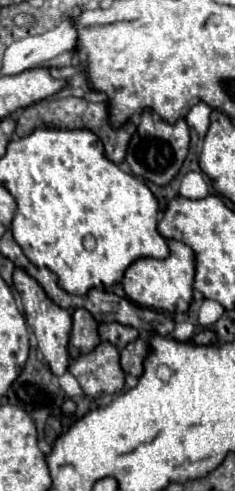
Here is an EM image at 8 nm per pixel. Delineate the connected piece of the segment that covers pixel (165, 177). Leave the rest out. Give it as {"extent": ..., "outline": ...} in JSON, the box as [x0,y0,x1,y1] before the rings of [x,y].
{"extent":[126,110,190,186],"outline":[[[146,110],[142,114],[142,120],[138,124],[134,140],[130,142],[126,162],[130,164],[132,172],[138,178],[150,180],[150,182],[162,186],[162,184],[172,182],[172,178],[182,168],[182,162],[186,160],[186,154],[188,154],[188,142],[190,142],[190,128],[184,118],[180,118],[176,124],[168,124],[160,116]]]}

